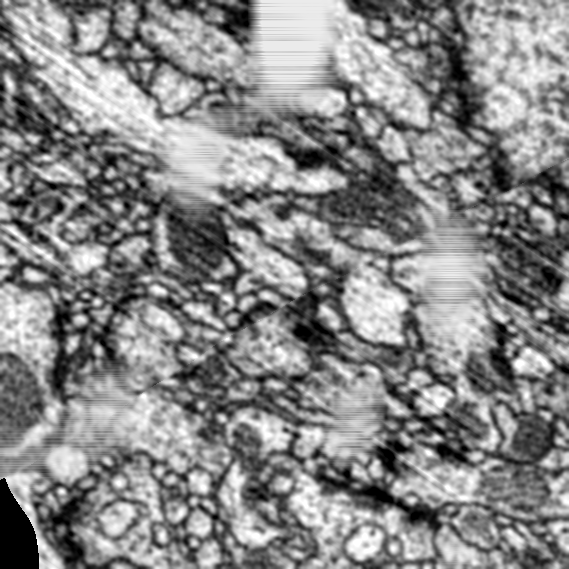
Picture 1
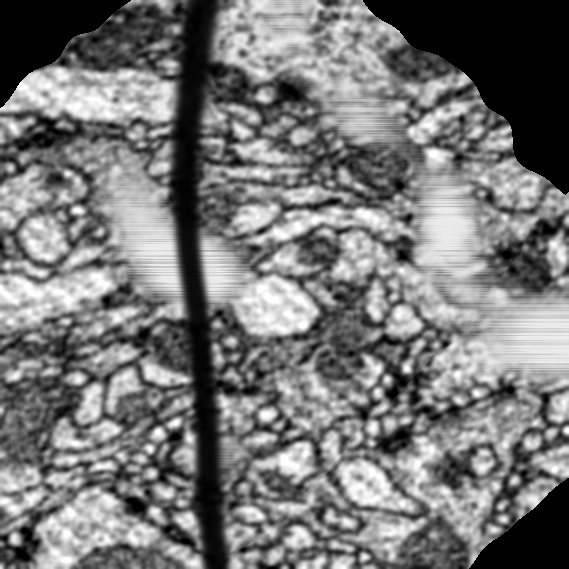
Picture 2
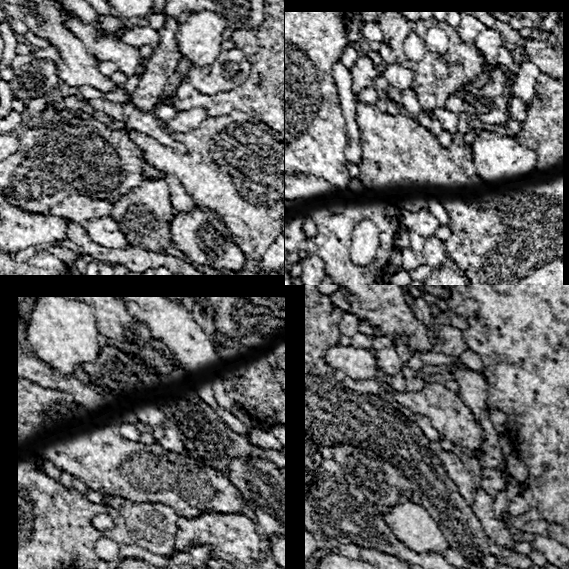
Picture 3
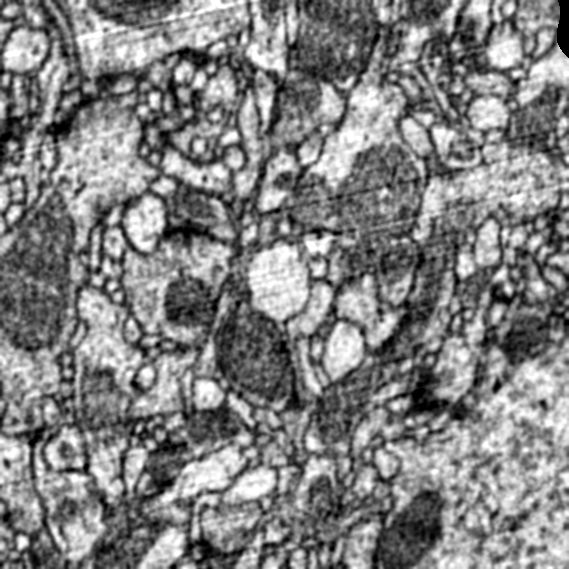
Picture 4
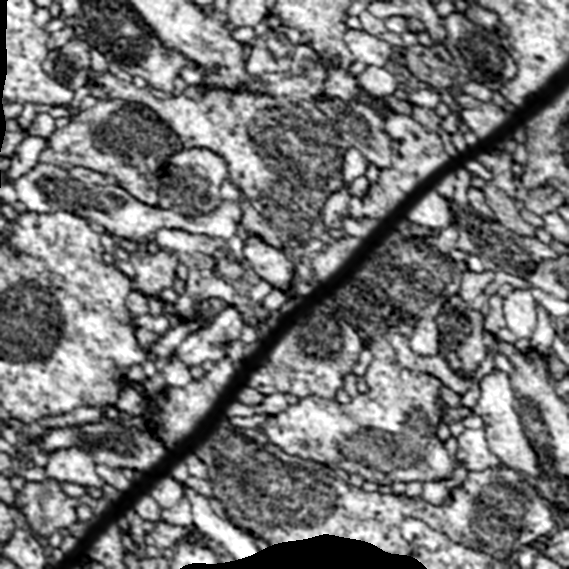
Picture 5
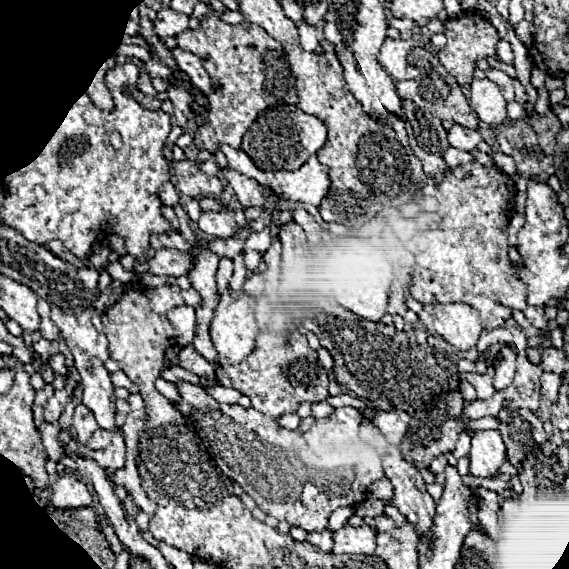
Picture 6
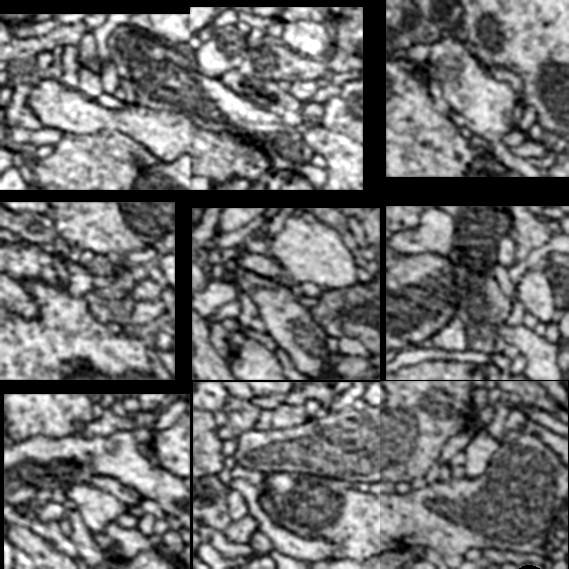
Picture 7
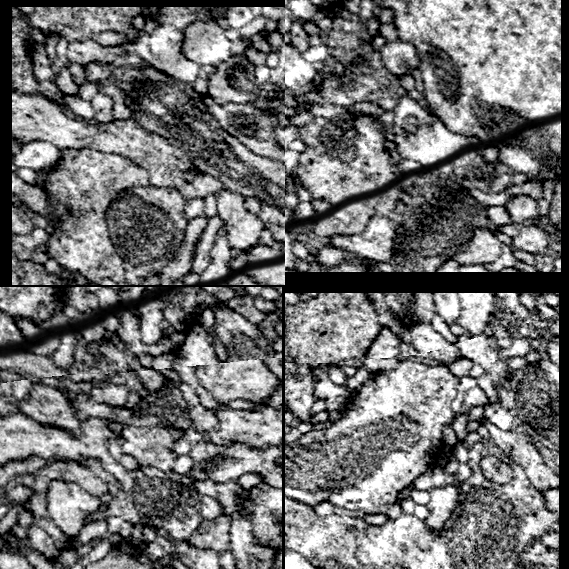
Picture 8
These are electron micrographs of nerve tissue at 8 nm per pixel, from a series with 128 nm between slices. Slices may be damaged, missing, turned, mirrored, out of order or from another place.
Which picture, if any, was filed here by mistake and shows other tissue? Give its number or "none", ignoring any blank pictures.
none

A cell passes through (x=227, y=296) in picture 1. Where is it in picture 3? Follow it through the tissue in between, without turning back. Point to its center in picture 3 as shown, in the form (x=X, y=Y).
(x=488, y=42)

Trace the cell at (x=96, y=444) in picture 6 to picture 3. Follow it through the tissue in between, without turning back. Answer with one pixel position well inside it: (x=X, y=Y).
(x=435, y=251)

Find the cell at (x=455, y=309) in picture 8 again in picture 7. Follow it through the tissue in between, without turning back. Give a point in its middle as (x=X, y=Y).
(x=506, y=250)

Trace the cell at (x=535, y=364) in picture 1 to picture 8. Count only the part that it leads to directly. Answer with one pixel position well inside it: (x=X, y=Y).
(x=478, y=305)

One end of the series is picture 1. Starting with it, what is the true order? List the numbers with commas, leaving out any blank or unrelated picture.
1, 2, 3, 4, 5, 6, 7, 8

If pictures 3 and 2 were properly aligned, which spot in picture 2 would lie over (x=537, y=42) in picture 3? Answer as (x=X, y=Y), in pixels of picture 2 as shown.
(x=220, y=365)

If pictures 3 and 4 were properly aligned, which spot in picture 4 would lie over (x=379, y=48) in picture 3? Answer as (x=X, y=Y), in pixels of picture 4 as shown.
(x=200, y=79)

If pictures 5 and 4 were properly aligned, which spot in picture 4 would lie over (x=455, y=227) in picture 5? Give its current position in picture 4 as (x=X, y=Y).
(x=329, y=395)

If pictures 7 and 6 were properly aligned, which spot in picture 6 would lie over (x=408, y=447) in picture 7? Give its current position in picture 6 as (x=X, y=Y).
(x=292, y=492)

